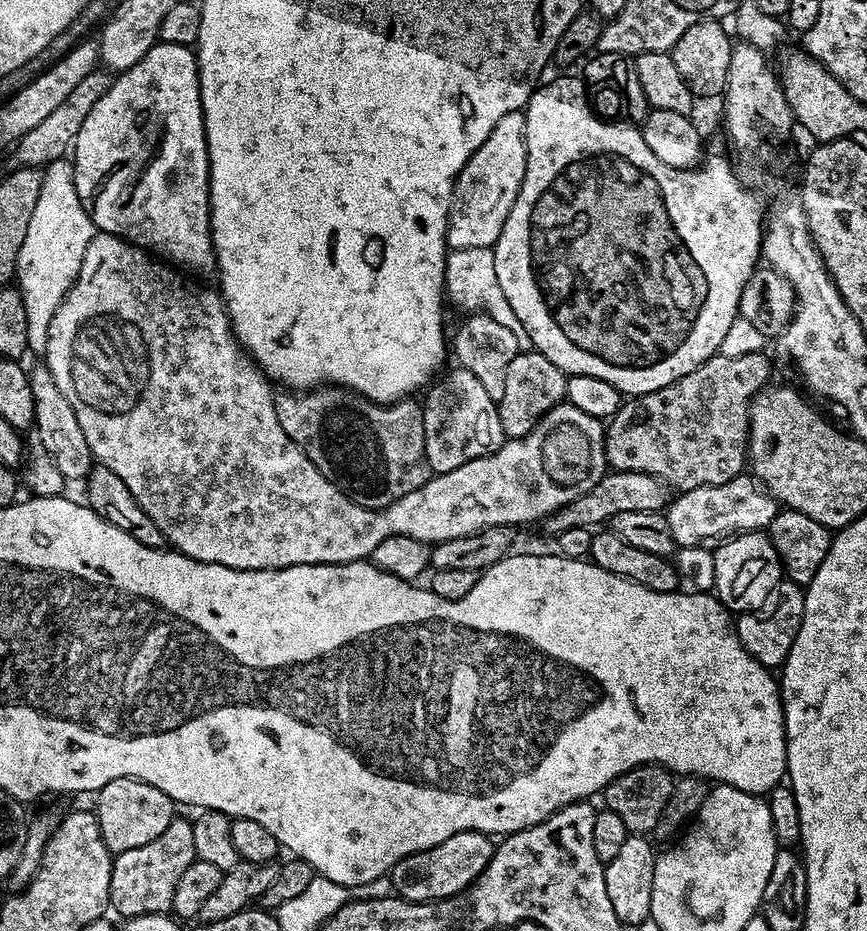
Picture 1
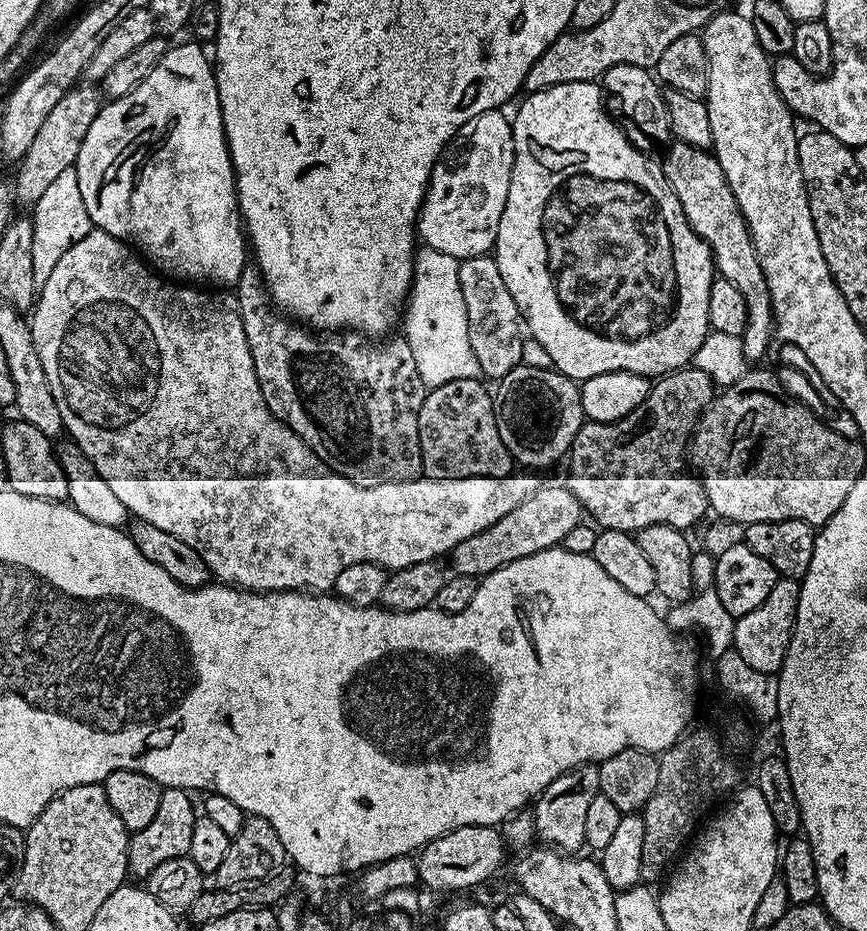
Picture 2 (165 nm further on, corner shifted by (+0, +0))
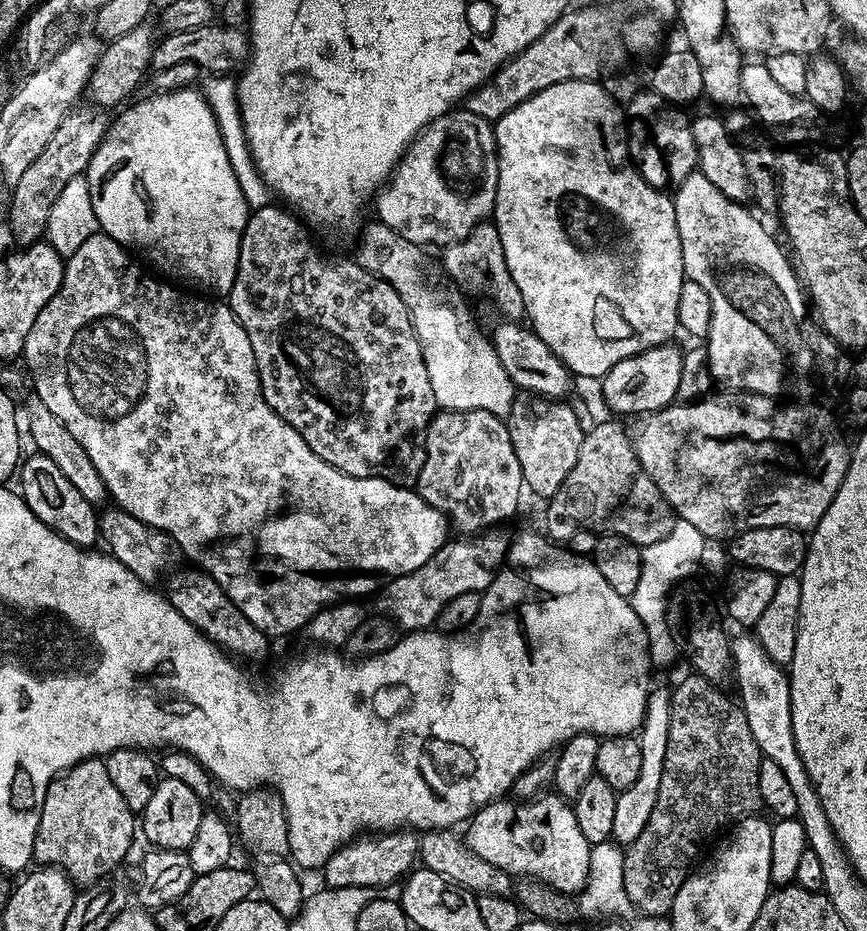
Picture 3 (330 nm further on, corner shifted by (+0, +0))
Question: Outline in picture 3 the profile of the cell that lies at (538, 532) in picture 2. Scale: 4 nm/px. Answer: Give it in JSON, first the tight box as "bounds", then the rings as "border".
{"bounds":[383,528,510,633],"border":[[[490,528],[486,532],[477,532],[475,536],[446,542],[436,551],[434,558],[430,558],[430,562],[422,562],[418,570],[410,570],[410,574],[402,574],[387,581],[383,589],[384,604],[388,607],[387,615],[397,629],[405,633],[431,629],[446,602],[458,598],[458,594],[484,593],[508,558],[510,536],[500,531],[504,530]]]}

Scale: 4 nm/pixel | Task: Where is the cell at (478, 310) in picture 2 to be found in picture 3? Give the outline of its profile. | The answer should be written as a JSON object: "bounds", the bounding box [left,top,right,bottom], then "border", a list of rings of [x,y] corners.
{"bounds":[442,223,524,322],"border":[[[495,223],[479,224],[474,230],[470,230],[470,234],[466,234],[466,238],[443,245],[442,252],[444,252],[444,272],[450,279],[472,292],[481,292],[504,315],[501,317],[505,321],[516,322],[524,316],[522,294],[518,294],[514,278],[510,278],[510,266],[506,266],[504,261],[502,238]]]}

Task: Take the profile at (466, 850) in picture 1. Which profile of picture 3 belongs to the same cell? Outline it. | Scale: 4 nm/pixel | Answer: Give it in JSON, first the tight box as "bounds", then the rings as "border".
{"bounds":[462,794,592,894],"border":[[[541,794],[535,800],[523,802],[511,798],[494,800],[484,808],[478,809],[471,820],[467,821],[464,830],[462,839],[470,851],[513,878],[541,880],[554,886],[554,890],[562,890],[569,894],[579,893],[588,880],[592,845],[578,826],[575,807],[559,794]]]}

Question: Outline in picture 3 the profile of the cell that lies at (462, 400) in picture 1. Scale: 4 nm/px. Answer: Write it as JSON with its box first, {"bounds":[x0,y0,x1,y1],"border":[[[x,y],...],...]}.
{"bounds":[414,410,526,537],"border":[[[486,410],[437,411],[428,424],[424,461],[414,488],[430,506],[448,517],[449,525],[455,531],[457,528],[461,537],[475,536],[477,532],[503,525],[503,520],[510,519],[519,510],[520,491],[523,493],[526,488],[522,466],[518,466],[518,454],[514,454],[514,446],[510,443],[507,423]]]}

